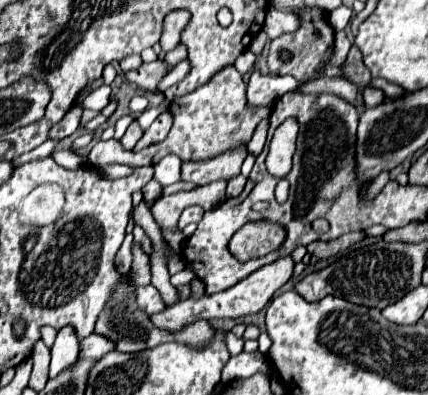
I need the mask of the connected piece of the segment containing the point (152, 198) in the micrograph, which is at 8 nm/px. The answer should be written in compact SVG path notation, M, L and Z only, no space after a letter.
M149 181L149 183L143 187L143 199L145 199L149 205L155 203L161 195L163 195L163 185L157 183L157 181Z

